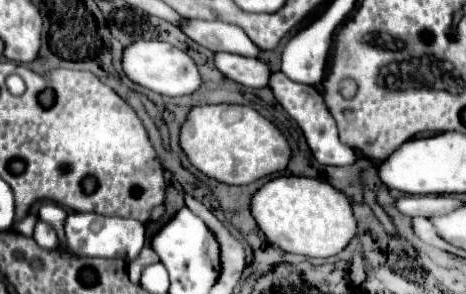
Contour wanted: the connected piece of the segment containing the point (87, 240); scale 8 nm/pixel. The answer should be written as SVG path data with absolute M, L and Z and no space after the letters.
M70 212L64 220L64 234L68 236L68 250L78 256L100 256L100 258L122 258L134 260L146 242L144 224L130 218L110 218L100 214Z

